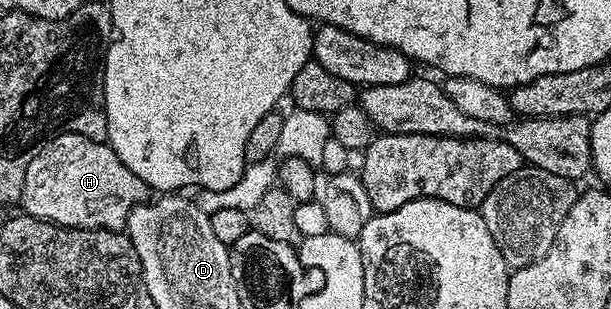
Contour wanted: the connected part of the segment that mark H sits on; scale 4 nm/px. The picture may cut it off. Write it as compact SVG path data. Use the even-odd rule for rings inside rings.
M60 133L51 138L41 148L40 154L26 167L24 186L20 192L19 204L24 205L23 212L30 217L43 221L53 221L55 225L66 225L70 229L114 229L123 230L128 216L135 205L150 197L150 190L134 171L130 171L118 159L112 146L103 141L92 141L82 135Z

